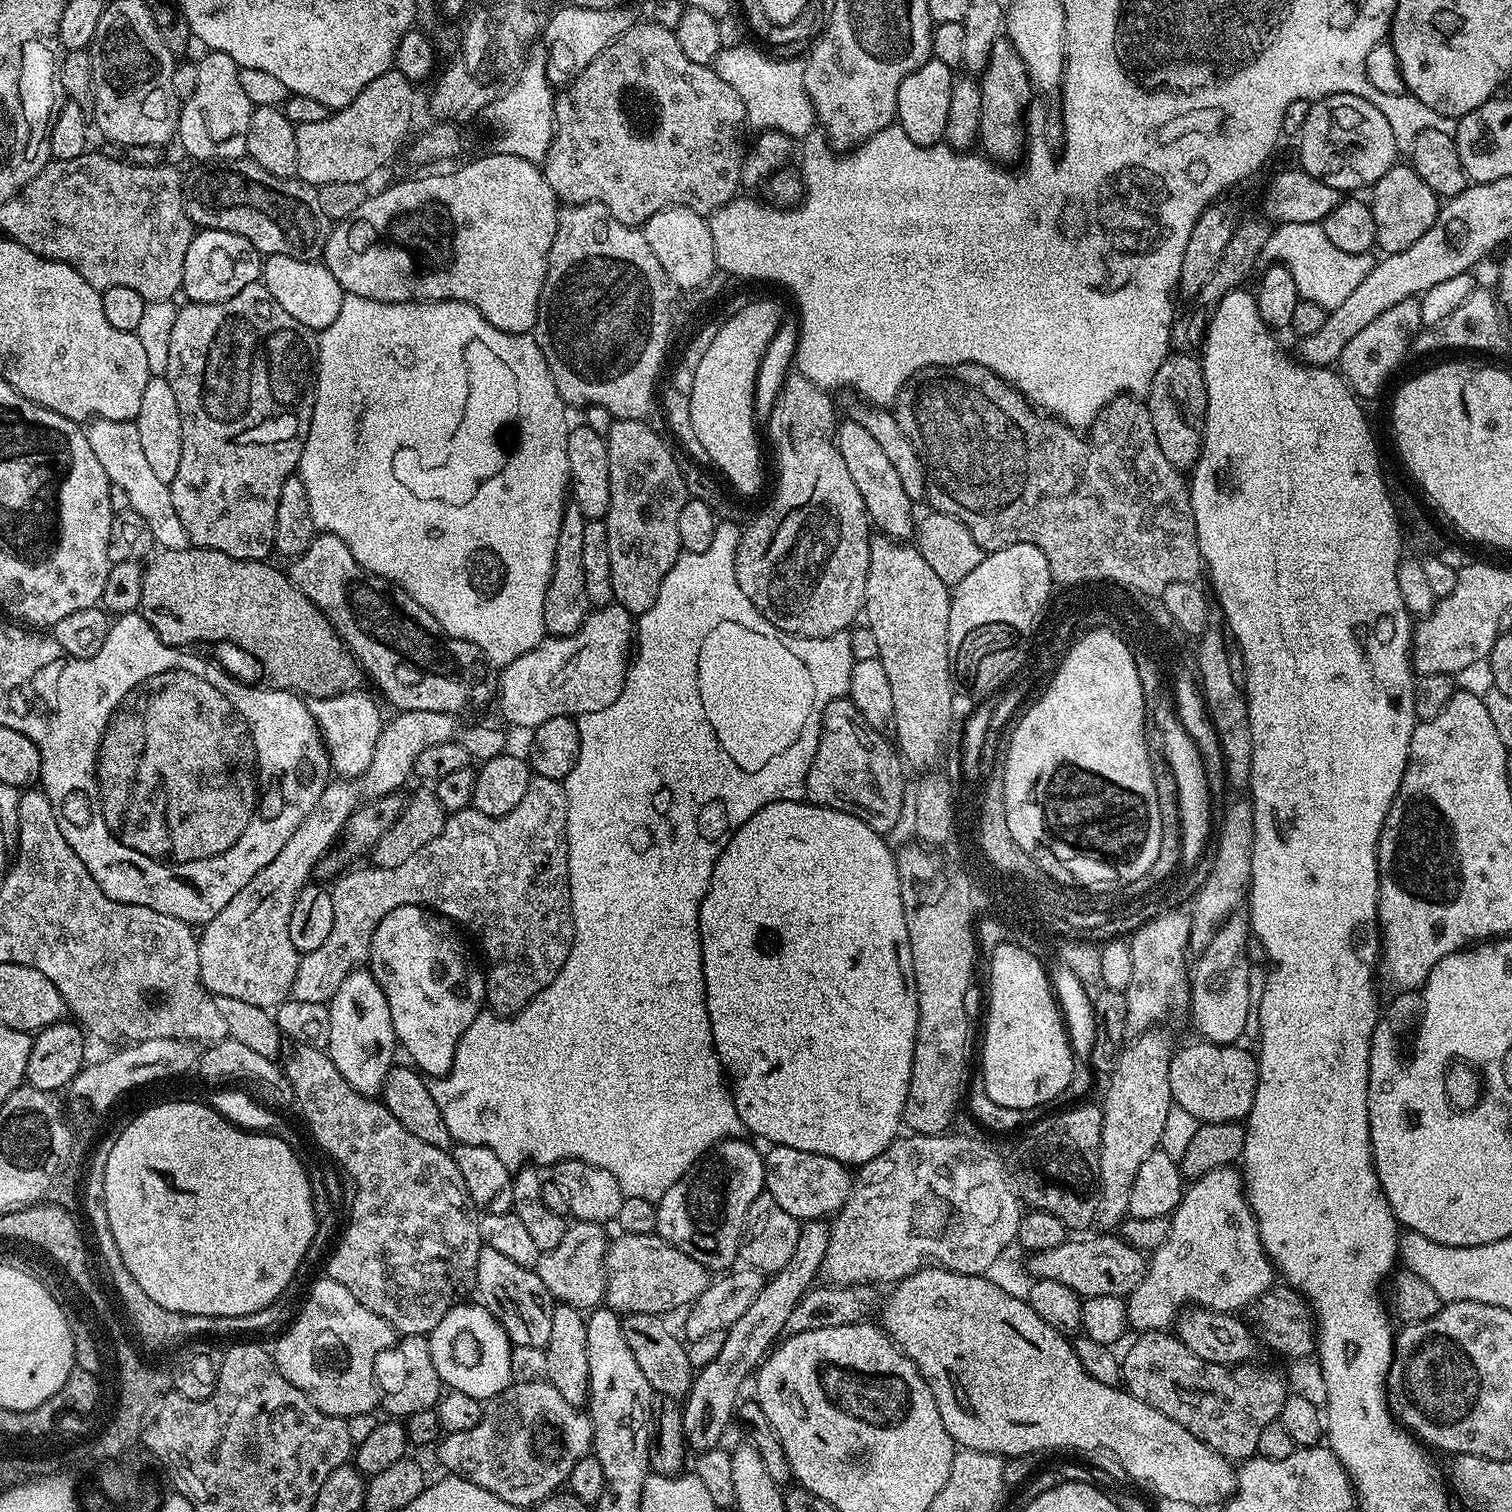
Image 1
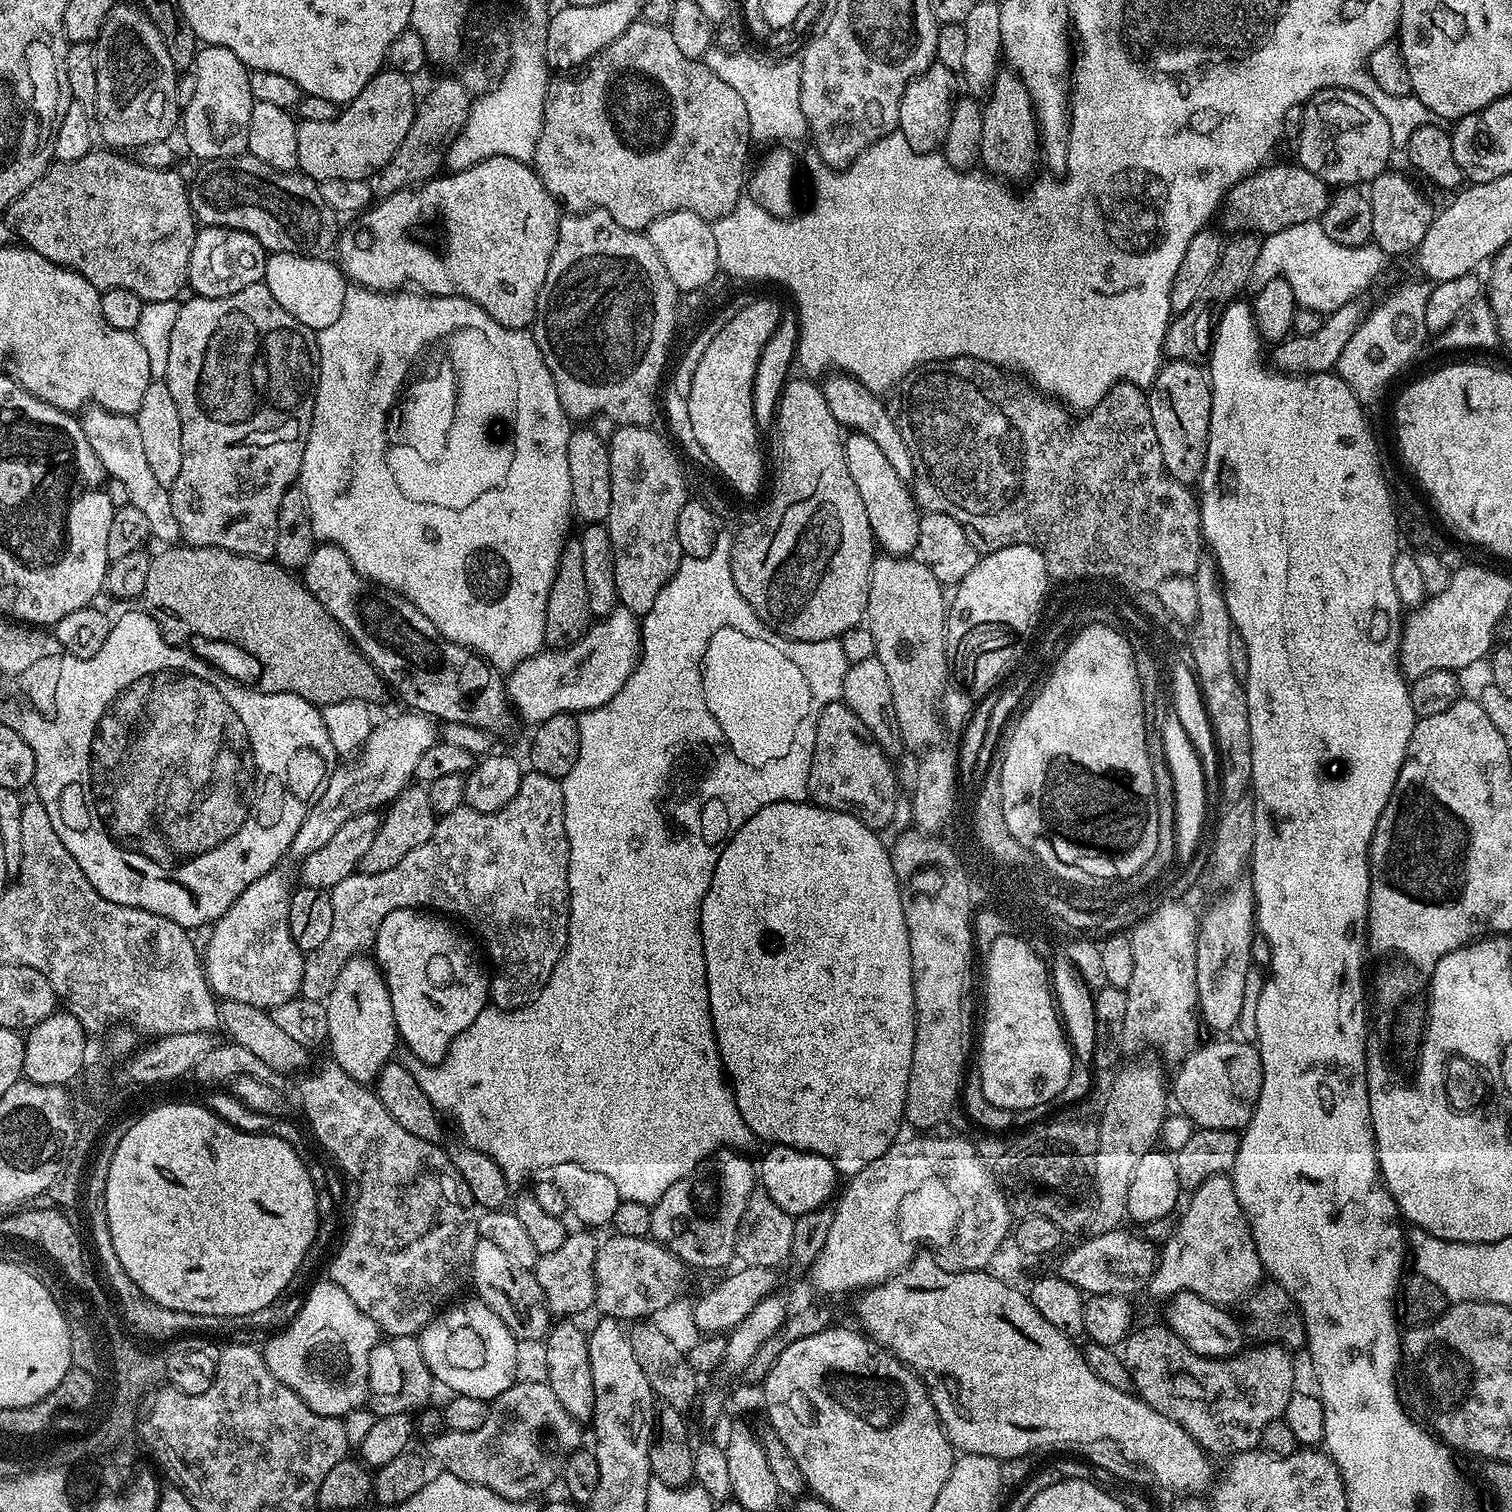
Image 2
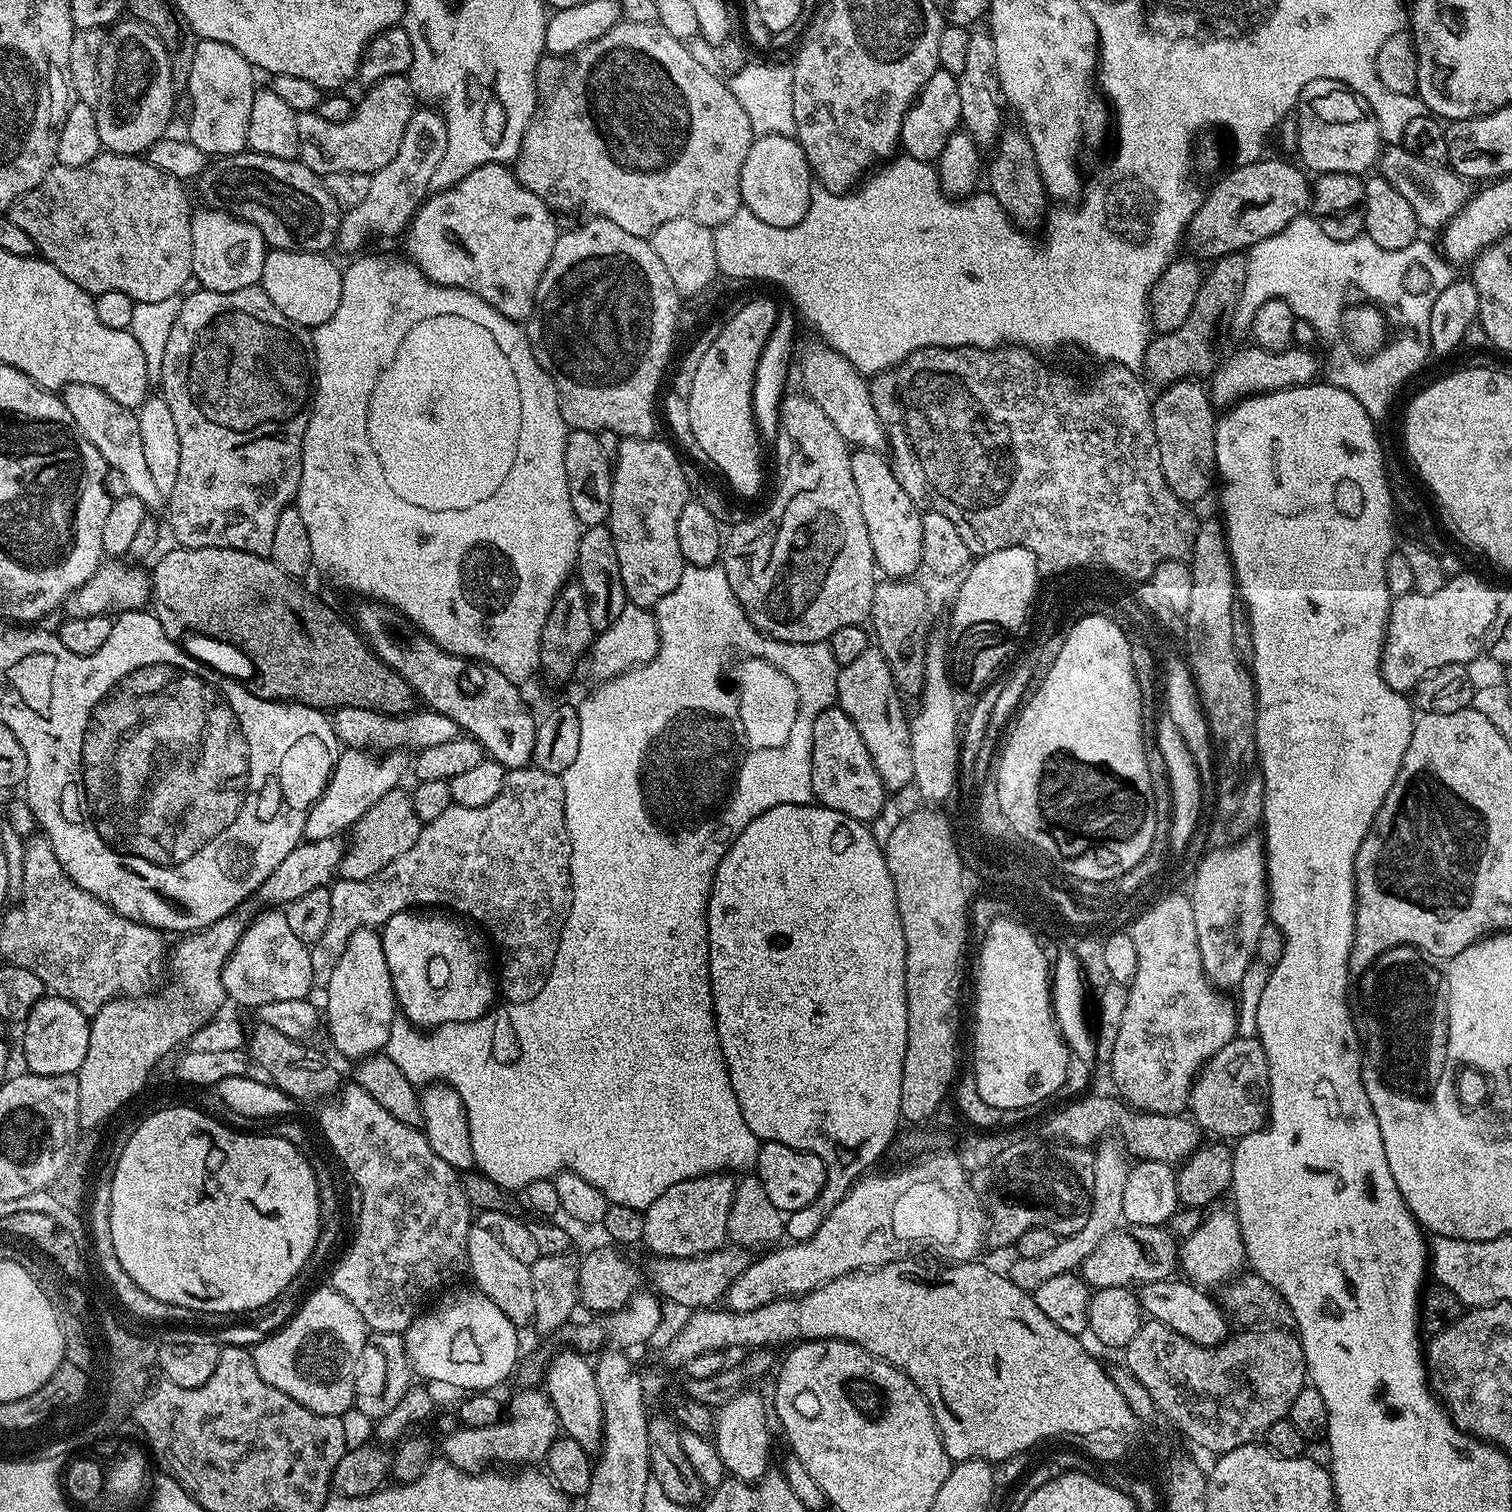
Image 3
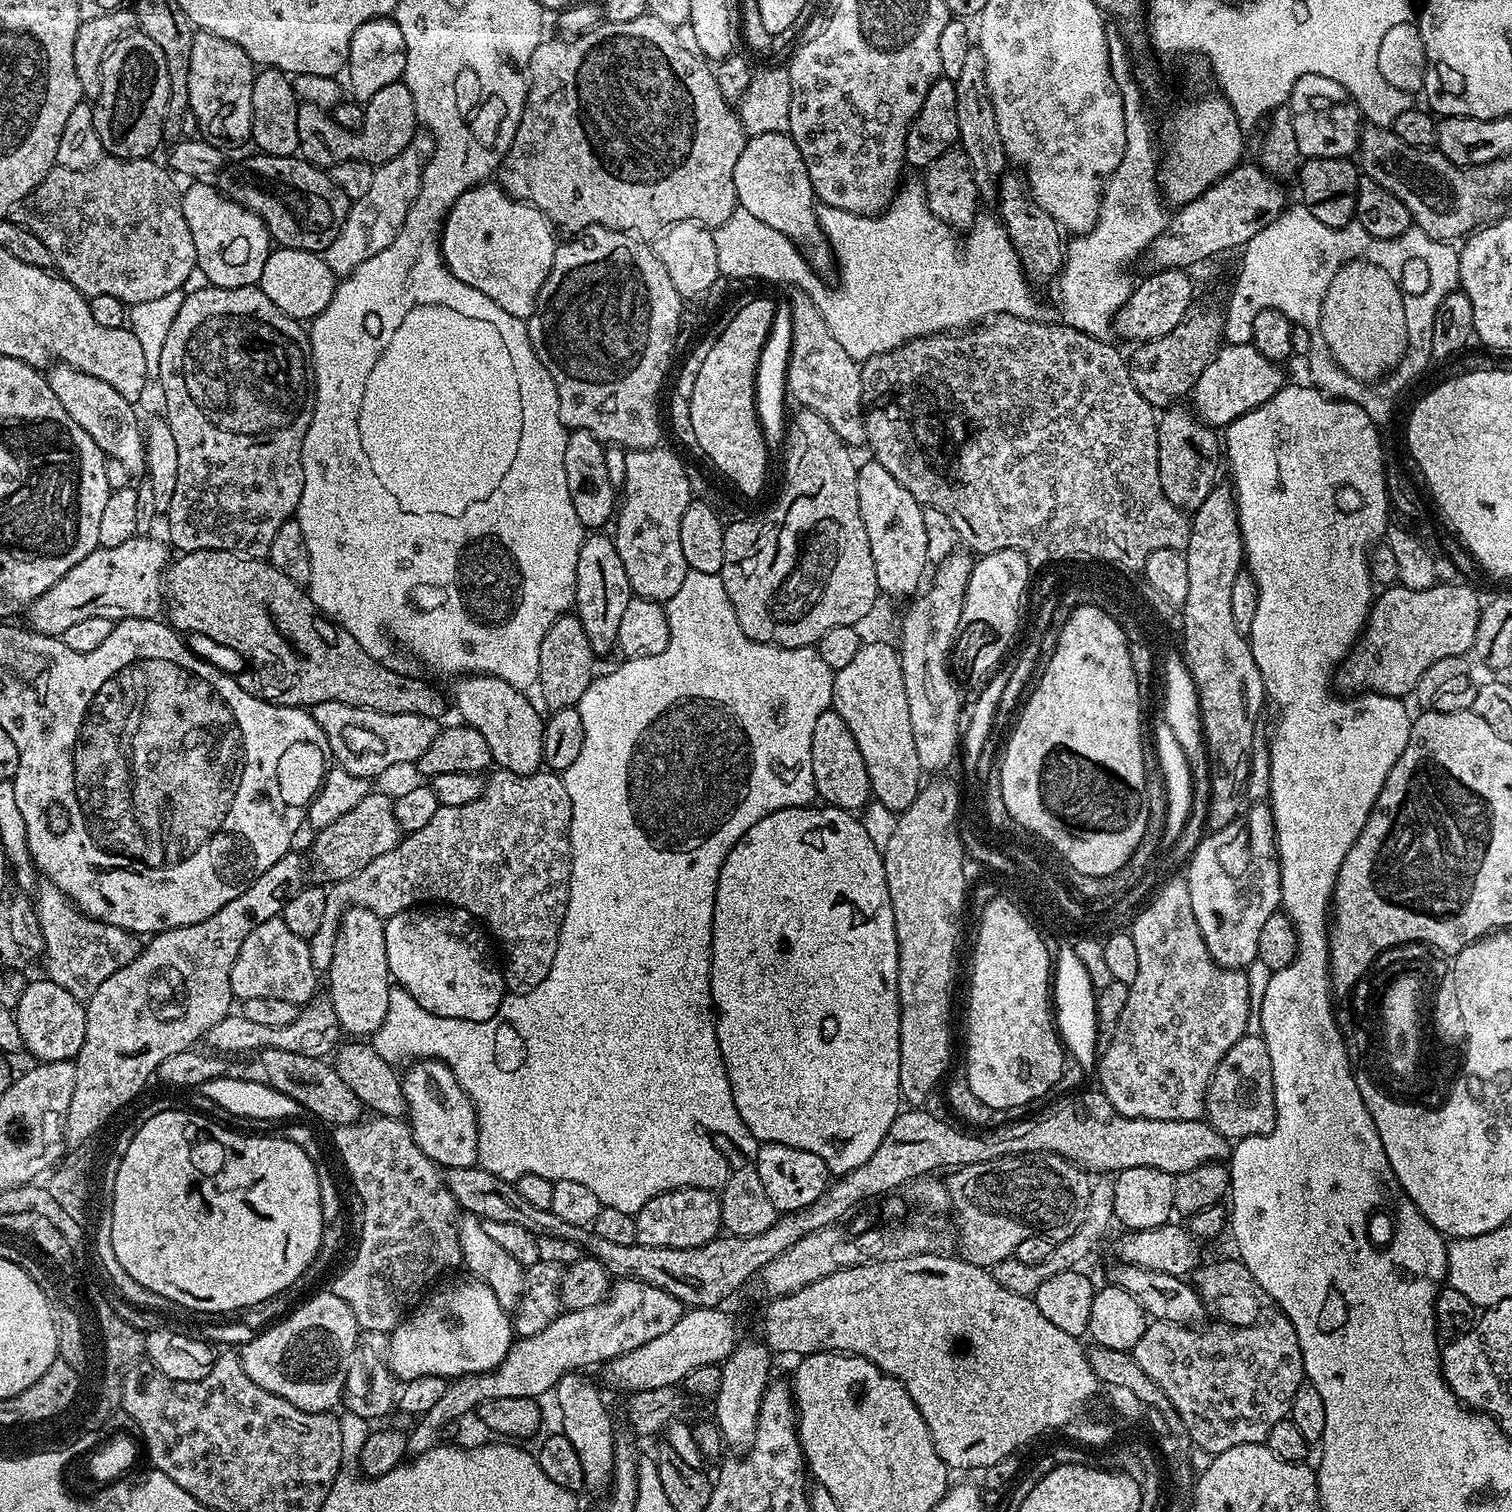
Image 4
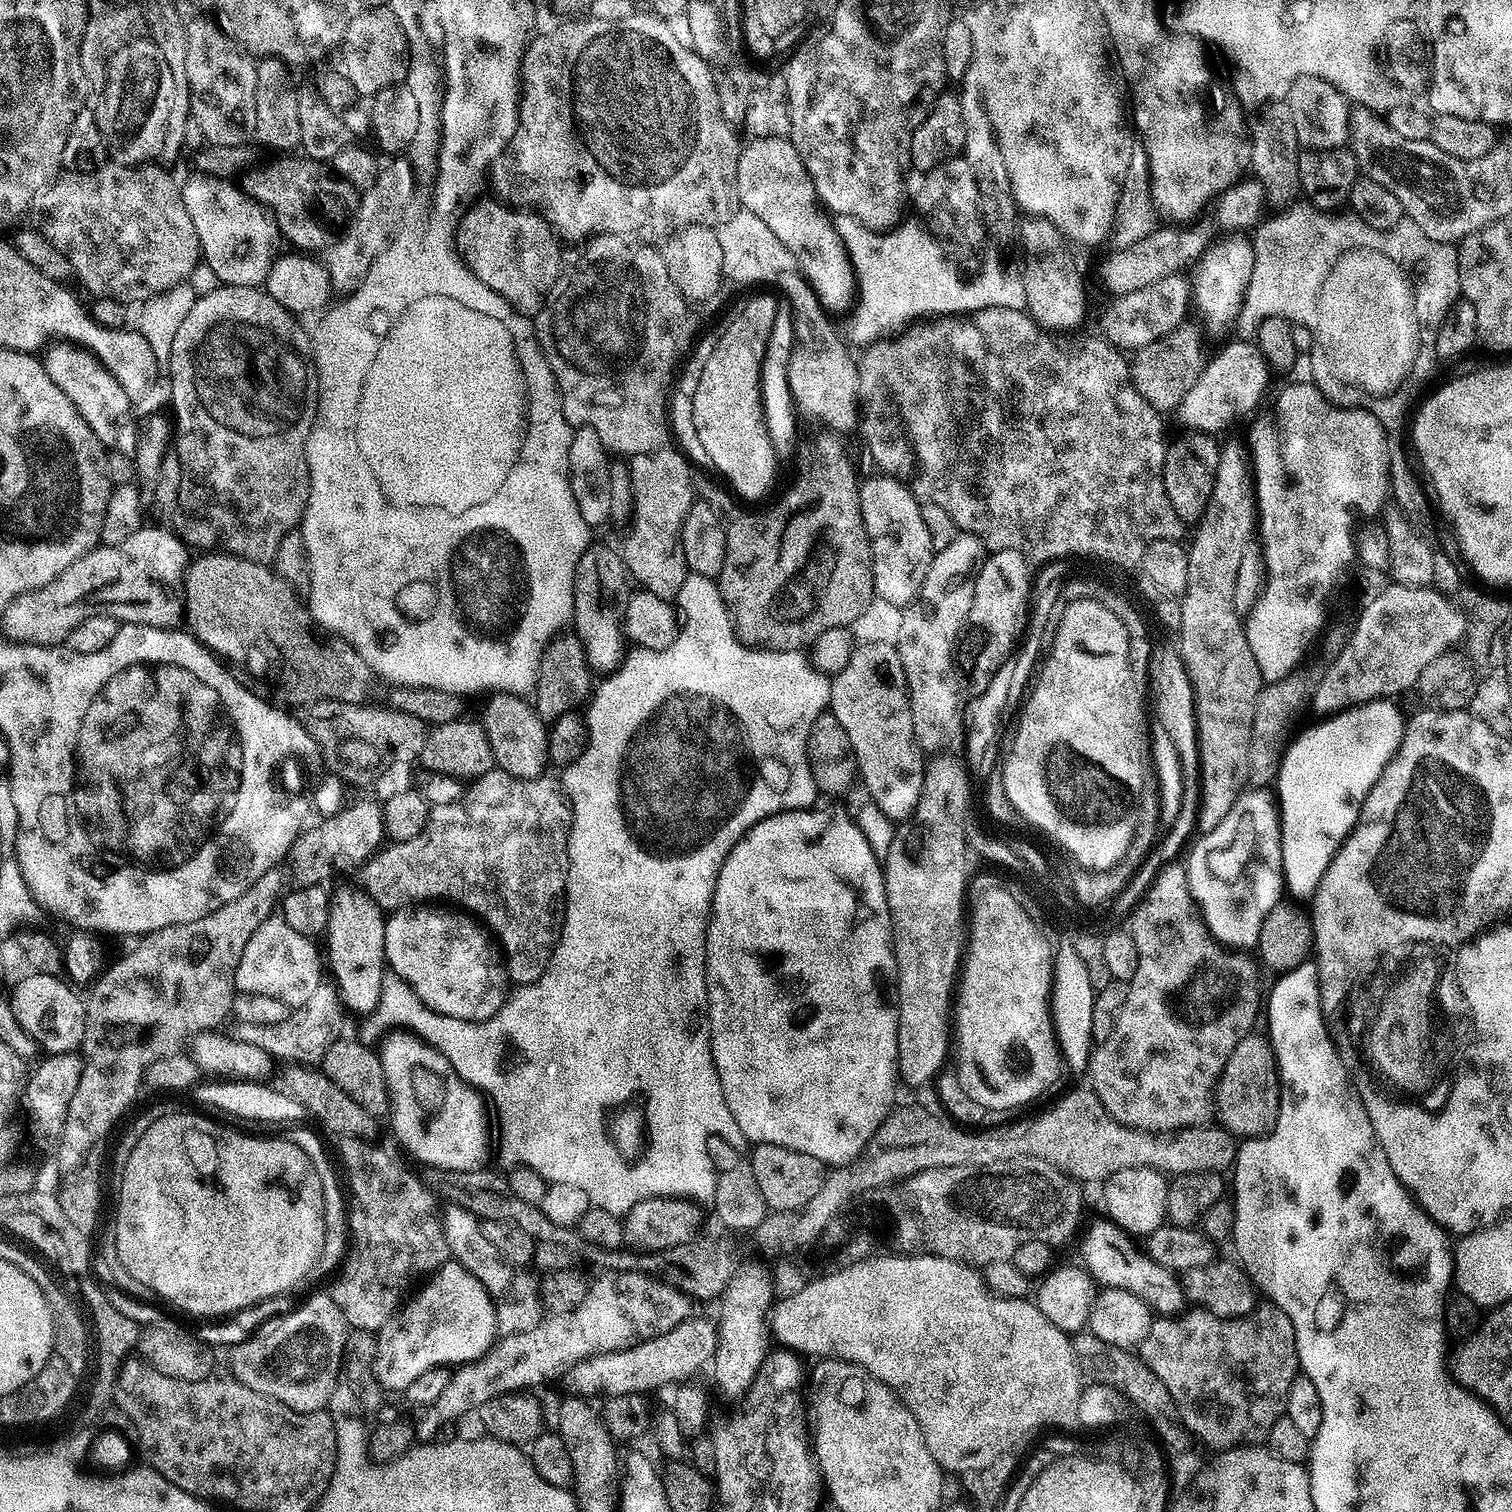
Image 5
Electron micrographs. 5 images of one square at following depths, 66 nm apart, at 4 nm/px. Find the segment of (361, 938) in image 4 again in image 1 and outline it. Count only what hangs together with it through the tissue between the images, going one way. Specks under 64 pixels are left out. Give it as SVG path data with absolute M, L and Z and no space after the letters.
M357 970L346 974L338 994L327 1003L330 1010L330 1038L326 1054L338 1066L338 1074L363 1096L379 1097L384 1090L386 1074L394 1067L398 1053L394 1022L390 1022L390 1006L382 986L371 971Z

